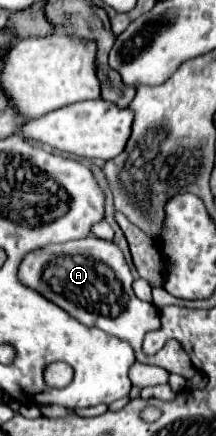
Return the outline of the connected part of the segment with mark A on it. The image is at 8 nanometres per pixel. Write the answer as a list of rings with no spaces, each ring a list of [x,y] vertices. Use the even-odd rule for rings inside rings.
[[[91,235],[85,239],[35,249],[23,257],[17,277],[21,283],[25,283],[25,287],[35,289],[45,299],[75,317],[79,323],[103,329],[105,333],[127,341],[133,347],[137,361],[163,367],[167,373],[181,375],[183,379],[191,379],[197,372],[177,341],[167,341],[167,345],[163,345],[163,349],[159,349],[155,355],[145,355],[141,351],[145,333],[161,329],[159,311],[153,303],[145,303],[133,293],[133,277],[129,265],[113,241],[103,241]]]

